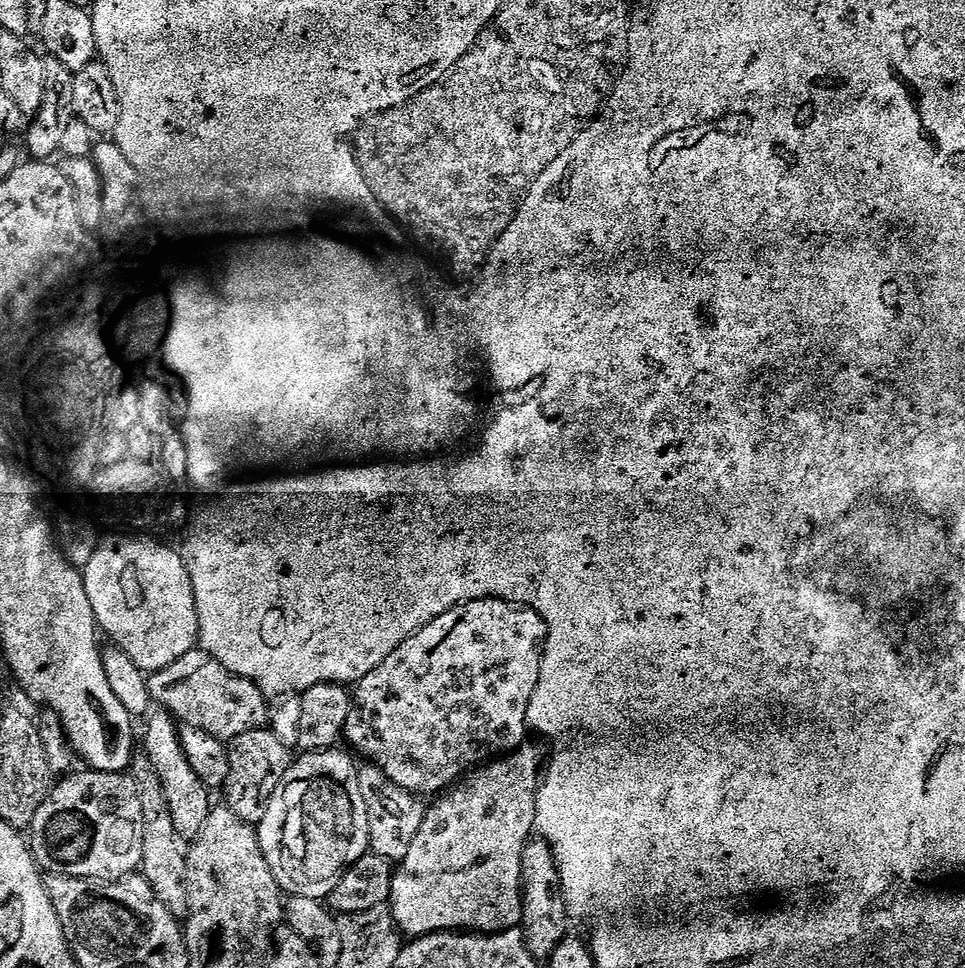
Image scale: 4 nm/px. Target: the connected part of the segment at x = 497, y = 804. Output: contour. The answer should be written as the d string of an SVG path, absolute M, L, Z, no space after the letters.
M525 742L519 752L505 756L503 760L488 765L487 768L477 771L467 782L453 787L443 798L437 799L433 808L429 807L424 814L424 821L418 830L418 838L414 838L414 846L410 846L410 854L399 861L392 878L392 899L390 901L391 919L395 927L405 937L419 938L429 936L432 932L450 932L453 930L475 930L480 934L497 934L505 930L512 930L524 918L524 879L522 878L522 854L526 850L528 841L533 839L536 827L536 791L542 783L542 760L540 752L532 745Z

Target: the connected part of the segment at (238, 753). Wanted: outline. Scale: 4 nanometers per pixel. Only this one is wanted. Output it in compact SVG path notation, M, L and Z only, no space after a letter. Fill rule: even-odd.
M271 730L247 732L231 745L228 761L230 774L228 783L224 785L223 795L228 795L226 806L242 822L259 826L262 818L266 818L266 810L270 806L276 789L285 783L289 775L288 763L293 753L275 737ZM285 775L285 776L284 776Z

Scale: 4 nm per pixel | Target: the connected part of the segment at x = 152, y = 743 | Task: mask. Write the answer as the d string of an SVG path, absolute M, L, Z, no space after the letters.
M159 714L148 724L148 737L142 744L148 747L148 760L156 767L155 775L162 782L166 790L166 802L170 806L170 818L174 818L174 830L178 830L181 841L192 842L200 835L206 826L206 818L210 811L208 796L210 789L201 782L180 745L180 732L178 724L173 717Z

